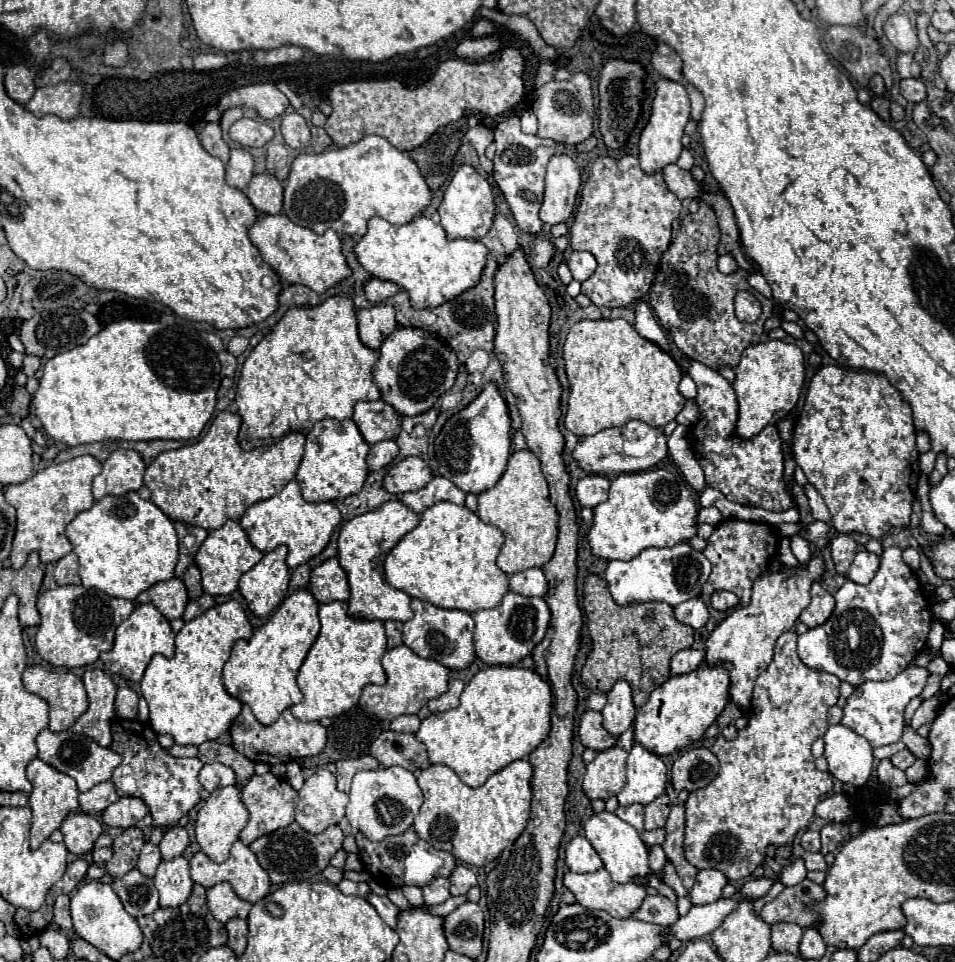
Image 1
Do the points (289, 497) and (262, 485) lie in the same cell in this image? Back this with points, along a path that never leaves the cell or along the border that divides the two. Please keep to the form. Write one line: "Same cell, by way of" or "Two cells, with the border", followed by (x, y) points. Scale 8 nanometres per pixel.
Two cells, with the border (239, 522), (251, 505), (275, 497), (277, 493), (280, 493), (285, 488), (287, 483), (296, 480)

